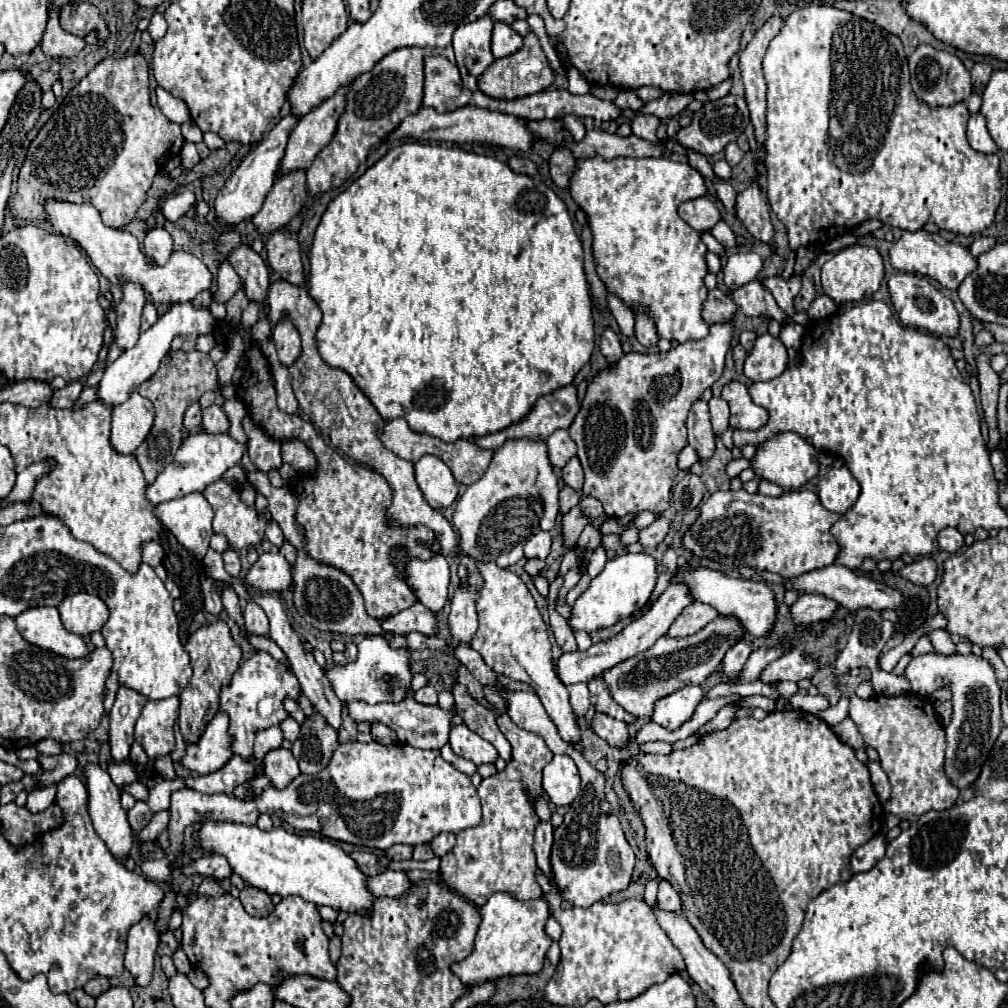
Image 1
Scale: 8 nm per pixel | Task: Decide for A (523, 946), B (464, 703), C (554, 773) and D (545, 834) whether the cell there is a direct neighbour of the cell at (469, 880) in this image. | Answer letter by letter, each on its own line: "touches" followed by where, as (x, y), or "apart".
A: touches (509, 895)
B: touches (505, 737)
C: touches (542, 773)
D: touches (533, 842)

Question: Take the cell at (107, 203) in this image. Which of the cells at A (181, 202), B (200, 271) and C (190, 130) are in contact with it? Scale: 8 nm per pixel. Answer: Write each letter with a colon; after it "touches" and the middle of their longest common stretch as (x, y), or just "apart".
A: apart
B: touches (83, 203)
C: touches (182, 135)

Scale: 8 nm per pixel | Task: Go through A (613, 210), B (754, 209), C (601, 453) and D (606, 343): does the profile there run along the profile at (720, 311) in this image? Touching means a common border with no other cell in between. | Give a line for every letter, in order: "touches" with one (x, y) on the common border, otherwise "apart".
A: touches (701, 309)
B: apart
C: touches (720, 321)
D: apart

